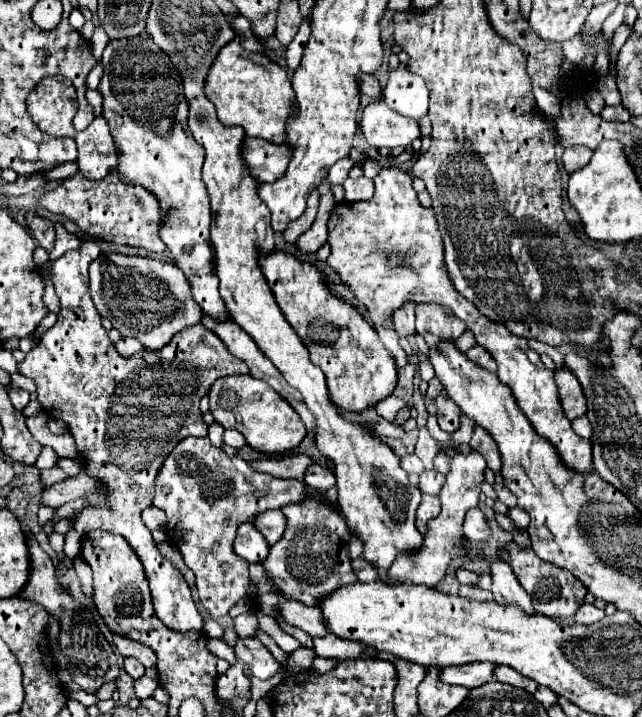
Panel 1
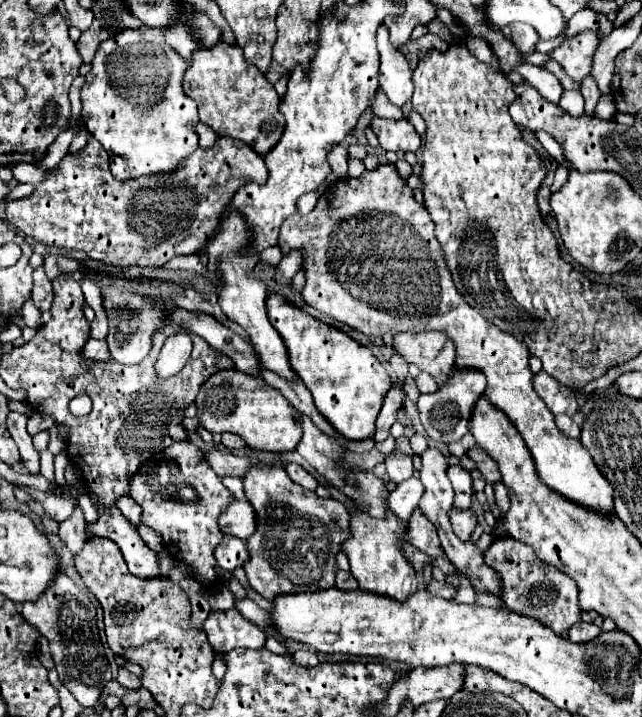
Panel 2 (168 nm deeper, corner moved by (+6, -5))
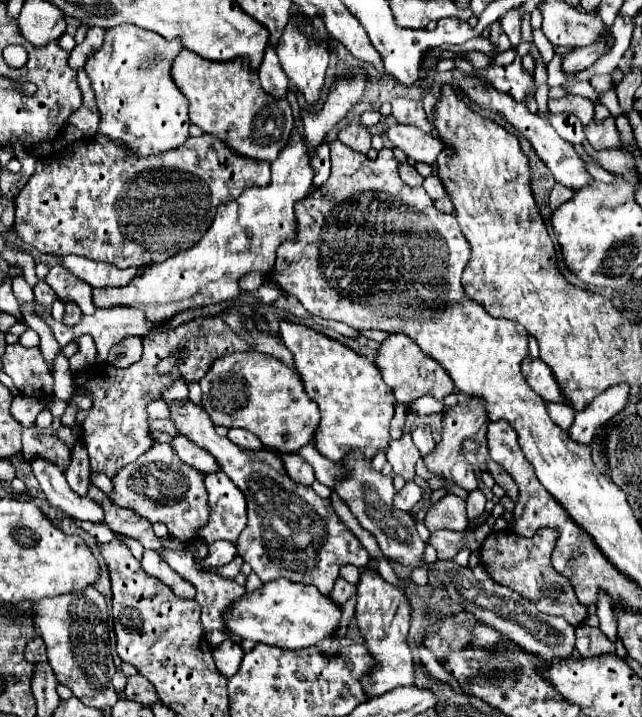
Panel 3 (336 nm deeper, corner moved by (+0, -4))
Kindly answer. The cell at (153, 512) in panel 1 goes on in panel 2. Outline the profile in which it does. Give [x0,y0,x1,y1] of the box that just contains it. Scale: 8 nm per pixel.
[118,497,142,525]

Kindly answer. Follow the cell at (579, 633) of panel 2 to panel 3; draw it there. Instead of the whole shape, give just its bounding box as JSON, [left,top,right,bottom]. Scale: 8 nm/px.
[576,624,616,658]

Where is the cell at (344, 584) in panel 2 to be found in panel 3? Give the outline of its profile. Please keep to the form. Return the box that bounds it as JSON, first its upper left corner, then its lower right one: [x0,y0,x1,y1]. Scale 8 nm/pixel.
[330,578,356,606]

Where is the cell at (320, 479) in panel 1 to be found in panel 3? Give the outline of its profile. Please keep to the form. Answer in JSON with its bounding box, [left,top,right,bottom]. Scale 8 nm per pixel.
[280,452,316,486]

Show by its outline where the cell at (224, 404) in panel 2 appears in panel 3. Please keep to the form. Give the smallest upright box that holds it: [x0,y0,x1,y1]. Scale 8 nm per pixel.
[200,350,320,452]

